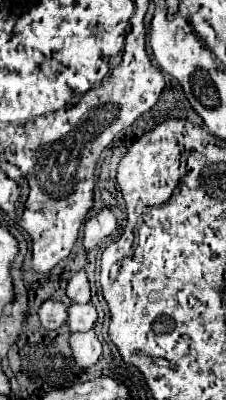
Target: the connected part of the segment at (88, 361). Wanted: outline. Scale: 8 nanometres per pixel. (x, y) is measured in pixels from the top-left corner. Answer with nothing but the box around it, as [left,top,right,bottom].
[70,328,102,368]

